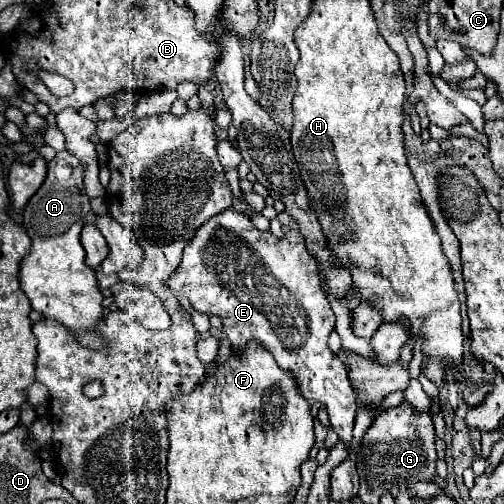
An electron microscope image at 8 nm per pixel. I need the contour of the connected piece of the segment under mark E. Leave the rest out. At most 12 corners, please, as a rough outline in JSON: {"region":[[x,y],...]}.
{"region":[[235,209],[195,231],[167,279],[251,339],[351,443],[361,403],[327,345],[335,313],[291,219]]}

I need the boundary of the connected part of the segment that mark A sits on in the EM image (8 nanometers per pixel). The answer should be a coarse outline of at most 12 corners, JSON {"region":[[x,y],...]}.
{"region":[[69,151],[23,211],[21,289],[83,347],[107,351],[89,197]]}

